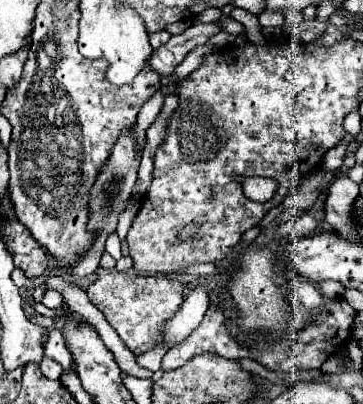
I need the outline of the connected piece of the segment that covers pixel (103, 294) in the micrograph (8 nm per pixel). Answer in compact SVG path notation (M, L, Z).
M109 273L95 279L87 287L87 295L91 303L101 309L101 313L119 333L123 343L133 351L133 355L141 355L157 345L161 323L169 319L183 303L183 285L177 279L165 275L131 277L127 273Z

